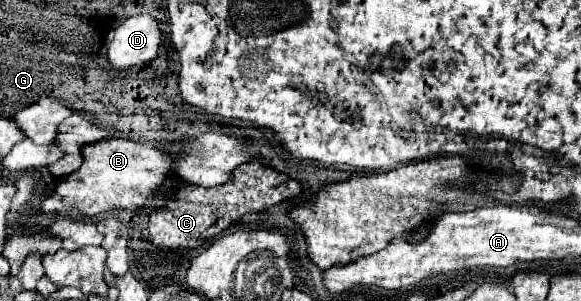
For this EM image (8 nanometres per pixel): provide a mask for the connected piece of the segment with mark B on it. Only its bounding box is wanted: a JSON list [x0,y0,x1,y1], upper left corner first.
[40,139,172,217]

